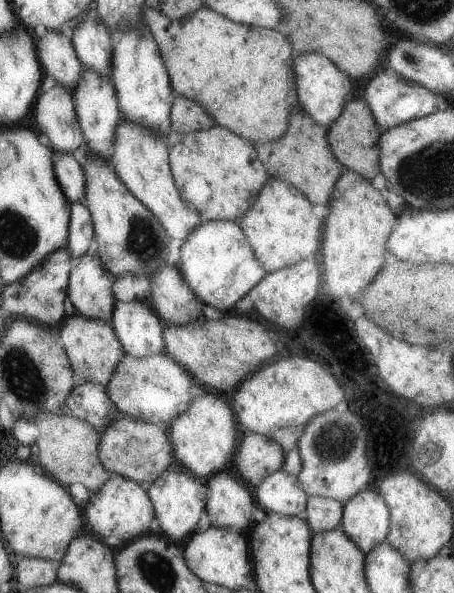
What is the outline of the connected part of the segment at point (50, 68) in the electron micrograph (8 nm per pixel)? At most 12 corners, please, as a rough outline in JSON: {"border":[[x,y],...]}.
{"border":[[39,31],[36,54],[46,82],[75,93],[83,64],[72,38]]}

